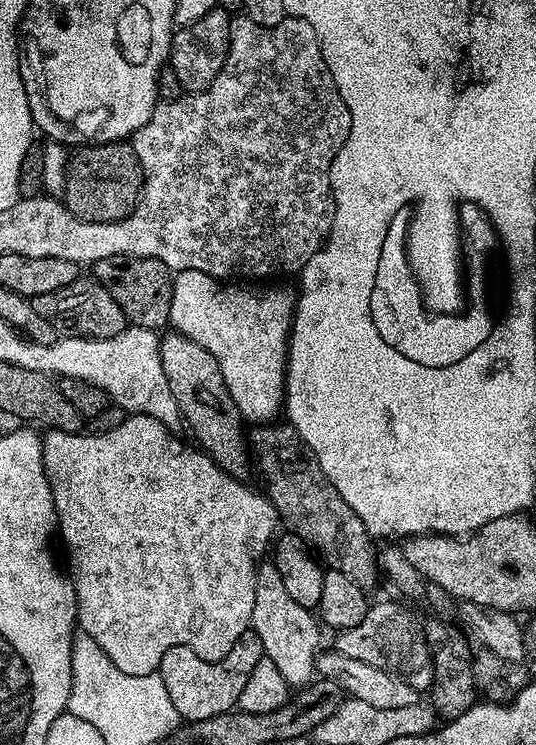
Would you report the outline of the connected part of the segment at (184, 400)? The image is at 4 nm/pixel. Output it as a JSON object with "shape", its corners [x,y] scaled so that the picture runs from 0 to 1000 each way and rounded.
{"shape":[[[313,443],[299,451],[299,474],[302,475],[302,497],[310,497],[310,507],[317,513],[317,523],[325,529],[325,540],[332,540],[341,568],[351,569],[354,579],[366,584],[364,595],[379,605],[394,612],[409,628],[420,628],[431,639],[442,642],[461,640],[463,623],[466,628],[466,601],[459,595],[459,565],[450,558],[444,545],[425,522],[425,506],[414,502],[407,491],[403,478],[392,475],[369,459],[347,454],[341,448],[326,443]]]}

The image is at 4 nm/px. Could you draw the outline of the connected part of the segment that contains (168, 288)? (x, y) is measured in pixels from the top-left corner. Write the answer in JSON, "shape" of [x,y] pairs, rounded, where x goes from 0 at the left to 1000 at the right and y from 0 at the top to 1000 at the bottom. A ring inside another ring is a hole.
{"shape":[[[271,344],[190,346],[170,356],[168,365],[185,381],[205,389],[205,400],[213,400],[220,411],[228,411],[231,428],[241,436],[285,443],[315,439],[325,365],[300,349]]]}

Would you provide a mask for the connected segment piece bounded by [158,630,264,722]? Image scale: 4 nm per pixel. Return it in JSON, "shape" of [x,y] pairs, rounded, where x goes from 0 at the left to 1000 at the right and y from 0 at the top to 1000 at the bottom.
{"shape":[[[465,846],[451,851],[420,886],[379,886],[347,867],[317,867],[317,872],[302,878],[295,905],[302,915],[310,915],[310,932],[317,932],[317,942],[325,942],[325,953],[332,953],[338,968],[382,966],[435,954],[446,946],[451,926],[491,881],[493,868],[481,851]]]}

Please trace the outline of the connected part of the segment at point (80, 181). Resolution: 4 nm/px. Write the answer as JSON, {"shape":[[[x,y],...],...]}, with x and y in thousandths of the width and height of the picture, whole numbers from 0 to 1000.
{"shape":[[[244,192],[168,193],[149,196],[132,205],[127,227],[121,230],[121,250],[116,272],[149,295],[160,298],[213,298],[235,293],[261,270],[261,256],[269,252],[269,230],[250,207]]]}

